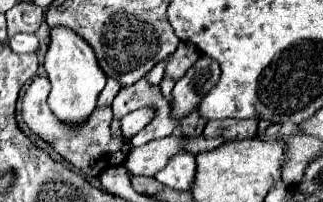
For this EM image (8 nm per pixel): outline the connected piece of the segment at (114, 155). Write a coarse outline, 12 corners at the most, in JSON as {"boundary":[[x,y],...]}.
{"boundary":[[33,78],[23,120],[83,174],[121,164],[131,150],[111,138],[111,108],[83,126],[61,124],[47,106],[49,80]]}

